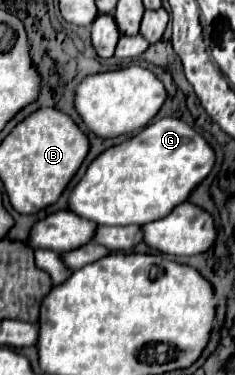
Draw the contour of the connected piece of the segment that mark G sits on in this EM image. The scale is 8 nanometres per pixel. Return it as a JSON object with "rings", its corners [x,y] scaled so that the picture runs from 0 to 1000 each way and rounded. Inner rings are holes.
{"rings":[[[753,315],[626,331],[515,384],[438,400],[311,496],[285,560],[396,597],[626,597],[711,576],[898,459],[915,411],[855,357]]]}

